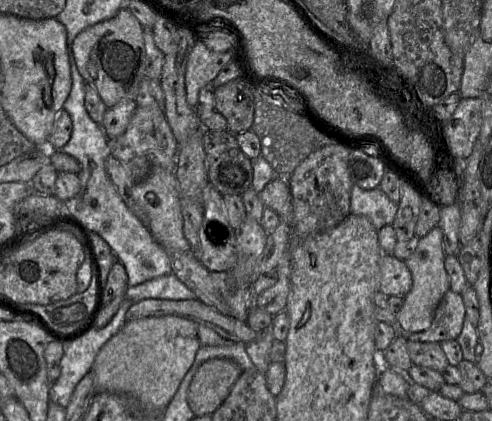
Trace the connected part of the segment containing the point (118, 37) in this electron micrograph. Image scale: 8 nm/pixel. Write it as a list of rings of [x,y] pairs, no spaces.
[[[123,8],[111,19],[81,31],[73,40],[72,53],[78,72],[95,87],[107,108],[124,98],[135,100],[145,76],[146,54],[143,27],[129,9]]]

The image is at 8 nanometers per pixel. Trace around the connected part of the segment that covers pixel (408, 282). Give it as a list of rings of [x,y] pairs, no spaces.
[[[382,254],[379,290],[387,296],[405,297],[412,288],[411,272],[404,260]]]

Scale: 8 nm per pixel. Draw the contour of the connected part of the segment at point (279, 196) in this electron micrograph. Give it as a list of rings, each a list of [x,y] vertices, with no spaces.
[[[275,175],[265,188],[258,192],[258,196],[266,207],[279,215],[280,222],[286,222],[293,231],[294,209],[288,180]]]

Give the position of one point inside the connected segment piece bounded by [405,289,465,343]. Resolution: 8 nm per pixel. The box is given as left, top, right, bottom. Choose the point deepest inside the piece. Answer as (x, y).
(447, 324)

